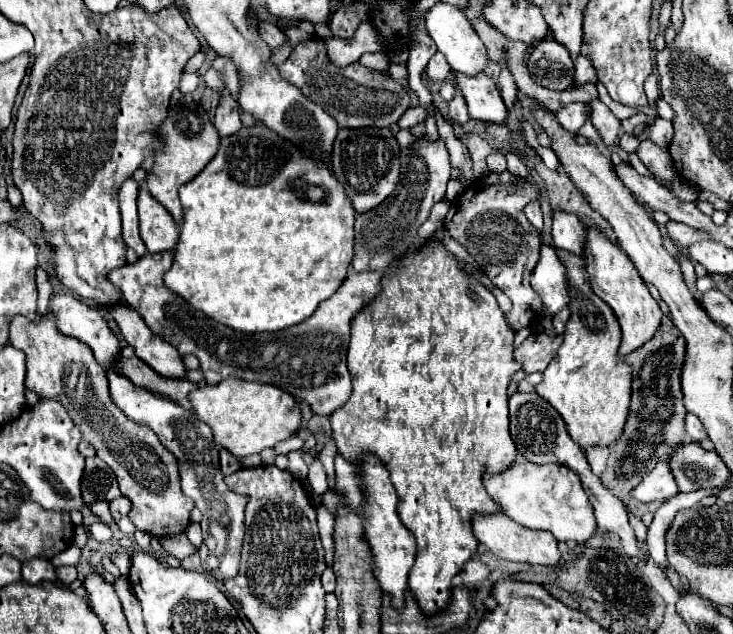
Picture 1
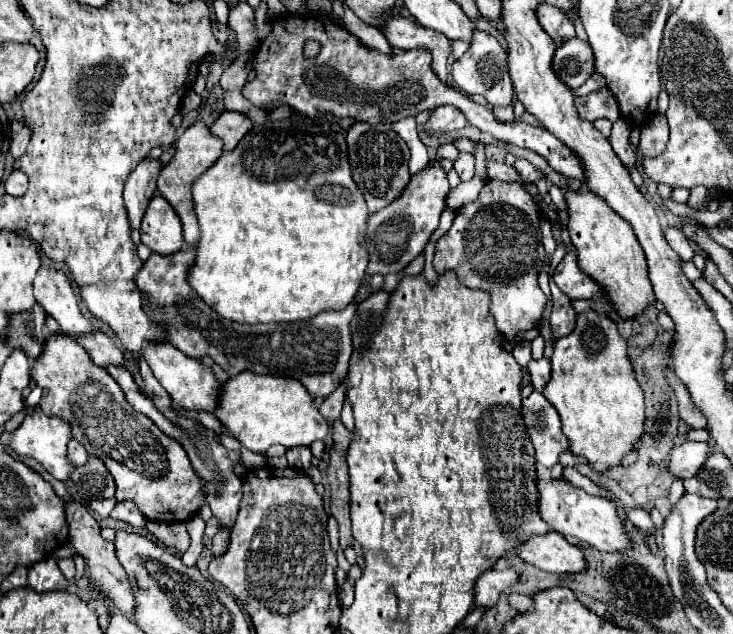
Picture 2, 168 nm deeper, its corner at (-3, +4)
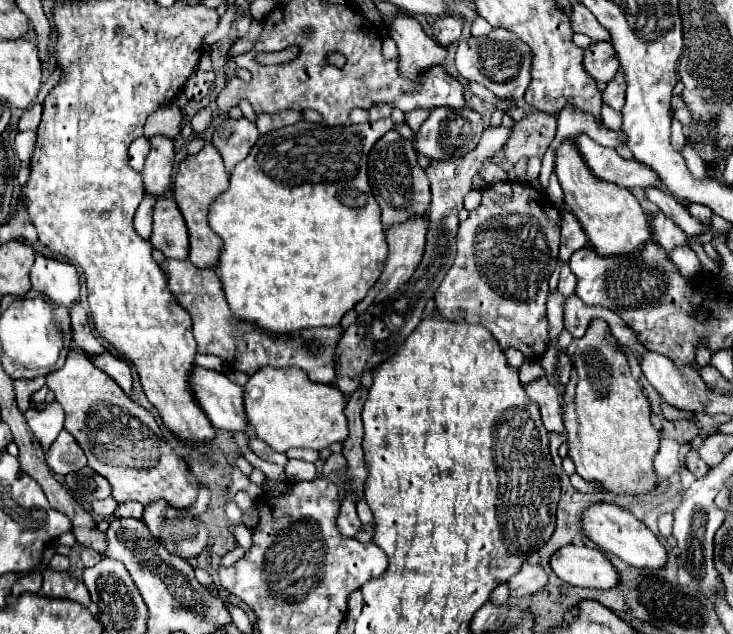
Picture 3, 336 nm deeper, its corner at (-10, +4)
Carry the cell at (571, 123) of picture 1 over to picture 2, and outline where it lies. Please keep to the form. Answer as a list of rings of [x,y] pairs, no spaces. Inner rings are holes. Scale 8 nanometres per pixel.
[[[607,87],[589,93],[585,97],[577,97],[575,105],[579,109],[579,115],[587,121],[595,121],[595,119],[609,119],[609,121],[617,121],[619,119],[619,105],[615,101],[615,97],[607,91]]]

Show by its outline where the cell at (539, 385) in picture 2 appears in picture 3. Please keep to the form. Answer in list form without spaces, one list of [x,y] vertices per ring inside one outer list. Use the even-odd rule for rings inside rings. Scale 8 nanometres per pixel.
[[[560,353],[558,355],[558,363],[556,363],[556,373],[558,373],[558,381],[560,385],[566,385],[568,379],[570,379],[570,369],[572,369],[572,363],[568,359],[566,353]]]

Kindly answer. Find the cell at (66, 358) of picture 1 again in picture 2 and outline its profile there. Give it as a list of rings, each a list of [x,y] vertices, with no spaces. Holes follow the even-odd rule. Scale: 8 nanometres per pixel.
[[[51,335],[47,337],[43,345],[41,357],[35,361],[35,367],[31,369],[31,379],[35,385],[39,385],[45,395],[41,397],[41,411],[45,415],[55,415],[59,419],[67,419],[71,425],[71,435],[77,439],[85,449],[89,457],[99,457],[107,471],[113,475],[115,481],[115,499],[131,499],[139,511],[151,519],[151,521],[165,521],[165,523],[177,523],[191,519],[201,505],[205,503],[201,495],[201,479],[195,477],[193,467],[189,463],[189,457],[181,443],[175,439],[165,437],[165,433],[151,423],[149,417],[137,413],[123,397],[123,391],[117,387],[115,379],[103,369],[97,367],[85,349],[79,347],[77,341],[65,337],[65,335]]]

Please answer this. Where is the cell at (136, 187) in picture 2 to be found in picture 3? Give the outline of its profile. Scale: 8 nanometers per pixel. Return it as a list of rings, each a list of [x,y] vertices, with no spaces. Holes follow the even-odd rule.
[[[150,137],[152,151],[146,157],[142,177],[144,177],[144,191],[148,195],[160,197],[170,187],[172,167],[174,167],[174,143],[170,137]]]

